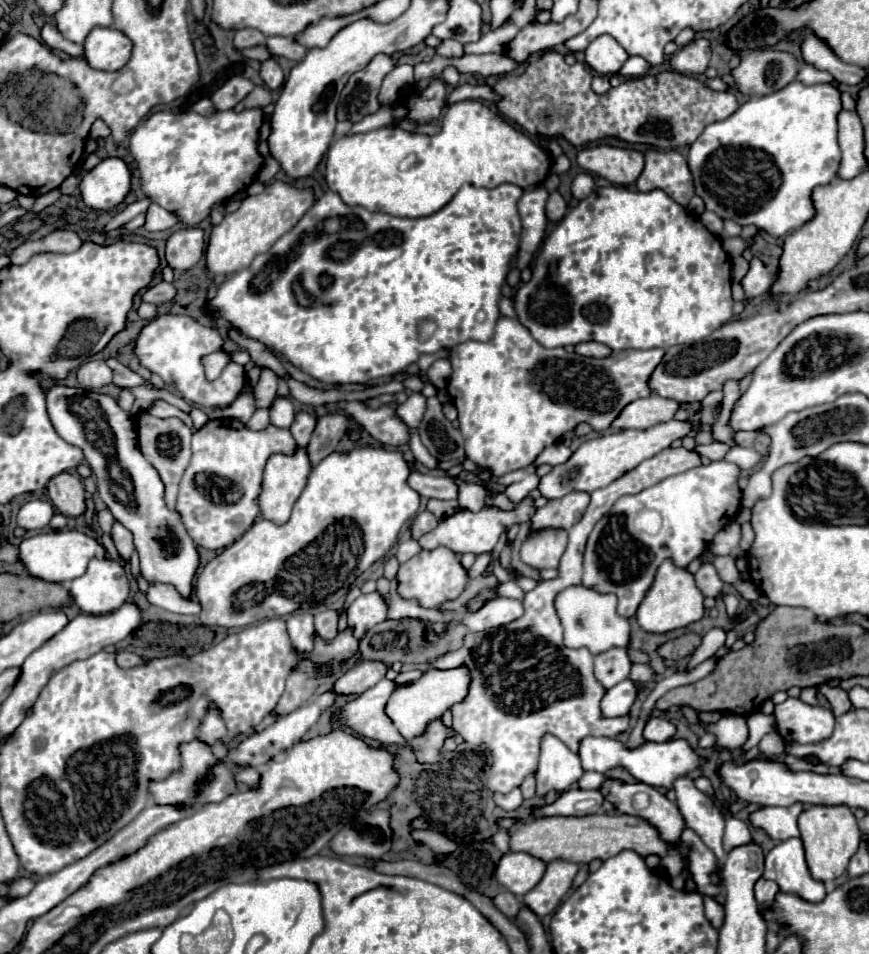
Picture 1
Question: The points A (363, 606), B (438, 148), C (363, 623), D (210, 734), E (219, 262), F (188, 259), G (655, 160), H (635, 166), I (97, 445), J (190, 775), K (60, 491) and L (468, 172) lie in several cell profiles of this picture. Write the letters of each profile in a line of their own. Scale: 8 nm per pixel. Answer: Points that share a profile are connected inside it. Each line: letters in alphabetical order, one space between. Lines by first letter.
A C
B L
D
E
F
G
H
I
J
K

